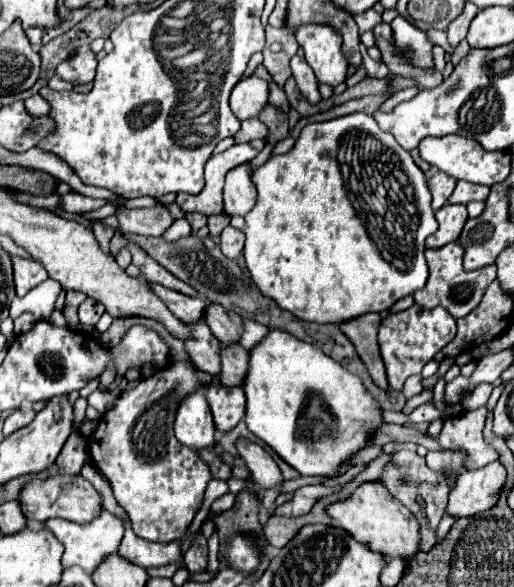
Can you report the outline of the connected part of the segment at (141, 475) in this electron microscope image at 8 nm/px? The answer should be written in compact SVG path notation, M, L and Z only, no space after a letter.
M177 360L171 366L163 368L161 374L147 376L135 388L125 390L115 402L115 406L103 414L95 434L89 438L91 460L95 462L97 470L109 480L115 500L125 508L131 518L135 534L145 540L171 542L181 538L201 506L205 486L211 480L211 472L207 464L203 464L203 460L199 458L197 450L185 448L183 444L179 444L179 440L175 440L173 420L179 404L189 394L205 388L209 382L213 382L213 376L201 372L189 360Z

